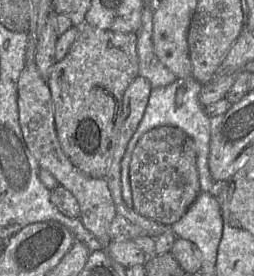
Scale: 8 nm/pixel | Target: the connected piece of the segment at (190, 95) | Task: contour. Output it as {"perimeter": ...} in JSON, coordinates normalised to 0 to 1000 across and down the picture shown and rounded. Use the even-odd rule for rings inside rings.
{"perimeter":[[[756,275],[724,283],[693,283],[693,290],[657,312],[598,319],[583,373],[563,413],[563,424],[516,496],[496,547],[476,580],[476,681],[480,714],[504,750],[520,750],[520,692],[508,652],[508,598],[516,583],[520,551],[555,500],[579,475],[646,453],[673,453],[717,467],[764,511],[776,554],[776,620],[783,638],[787,681],[795,696],[846,696],[850,663],[835,649],[819,601],[823,518],[827,518],[827,424],[807,409],[803,384],[783,366],[783,337],[795,308]],[[720,315],[728,333],[720,341],[717,377],[693,370],[693,330],[701,319]]]}

